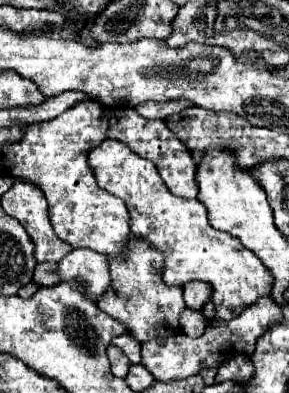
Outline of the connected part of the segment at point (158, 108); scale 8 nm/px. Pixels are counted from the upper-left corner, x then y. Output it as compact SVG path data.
M166 101L166 103L140 103L140 107L134 107L142 117L146 119L166 119L168 115L180 113L184 107L188 107L192 103L188 101Z

